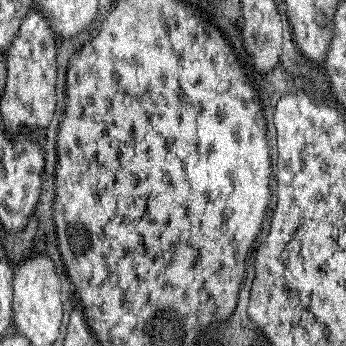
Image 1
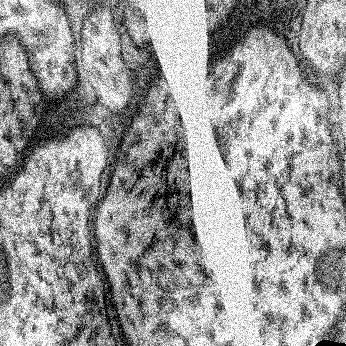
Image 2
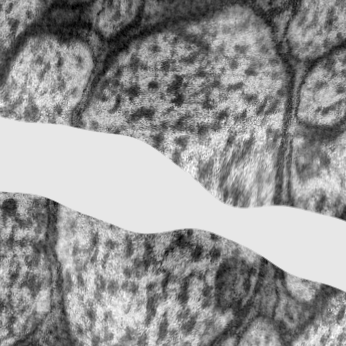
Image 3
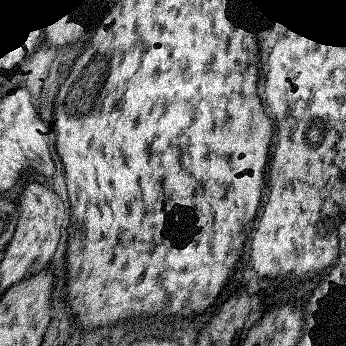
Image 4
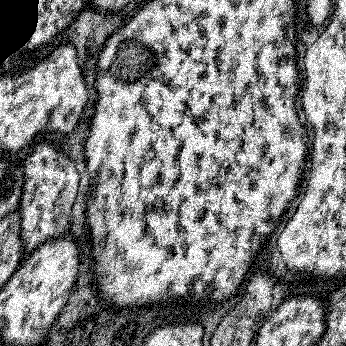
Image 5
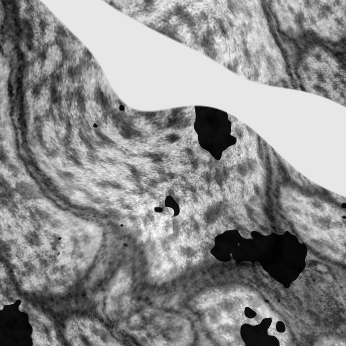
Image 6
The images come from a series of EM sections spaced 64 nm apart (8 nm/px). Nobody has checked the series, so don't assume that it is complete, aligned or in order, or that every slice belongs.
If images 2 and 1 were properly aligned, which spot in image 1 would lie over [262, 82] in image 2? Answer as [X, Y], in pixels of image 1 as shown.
[142, 51]

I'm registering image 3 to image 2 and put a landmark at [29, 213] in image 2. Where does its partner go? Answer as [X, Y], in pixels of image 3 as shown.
[14, 96]

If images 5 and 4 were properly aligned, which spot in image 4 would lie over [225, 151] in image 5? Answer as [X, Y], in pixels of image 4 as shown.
[188, 161]

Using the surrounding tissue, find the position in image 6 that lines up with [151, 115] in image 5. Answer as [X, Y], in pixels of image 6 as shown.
[227, 30]

